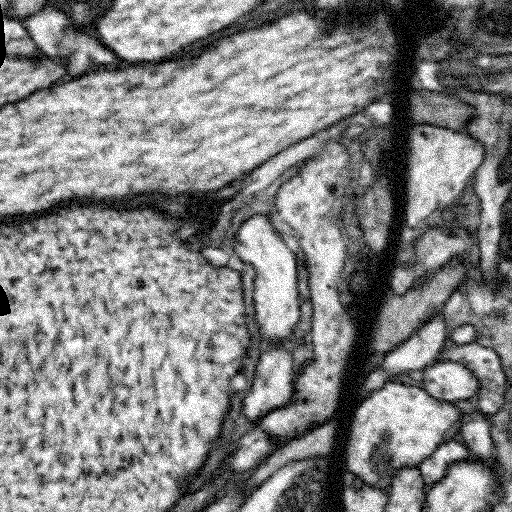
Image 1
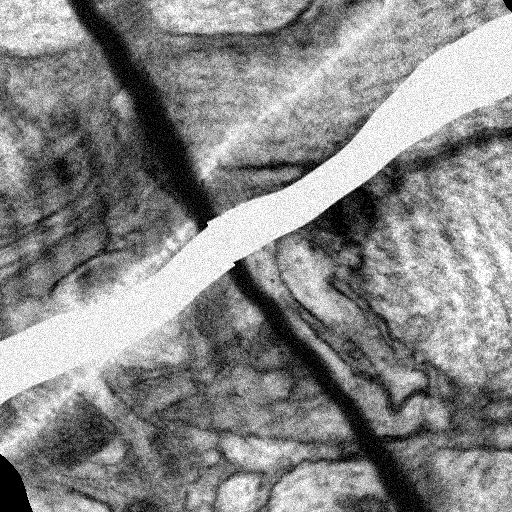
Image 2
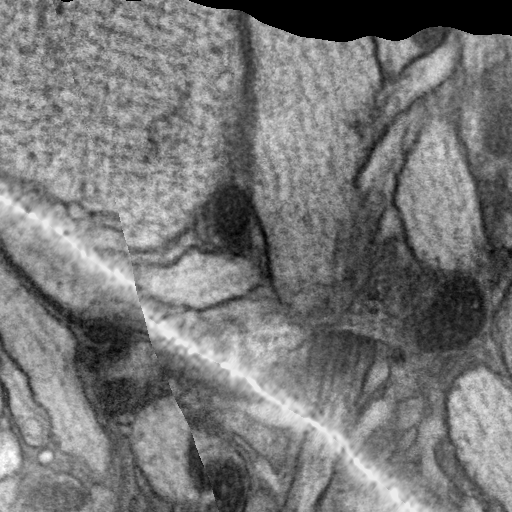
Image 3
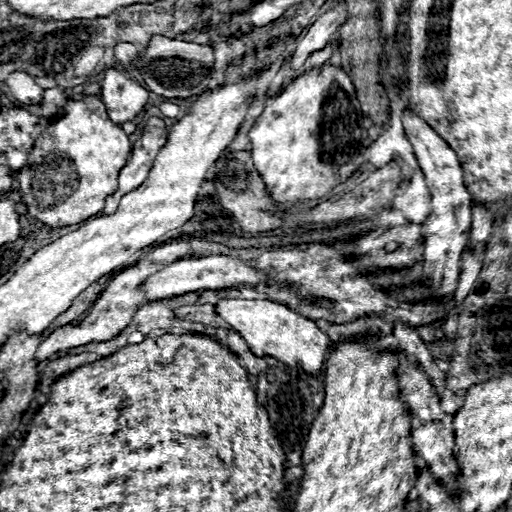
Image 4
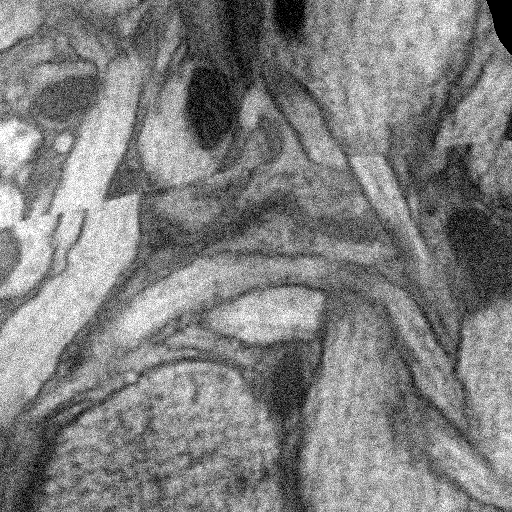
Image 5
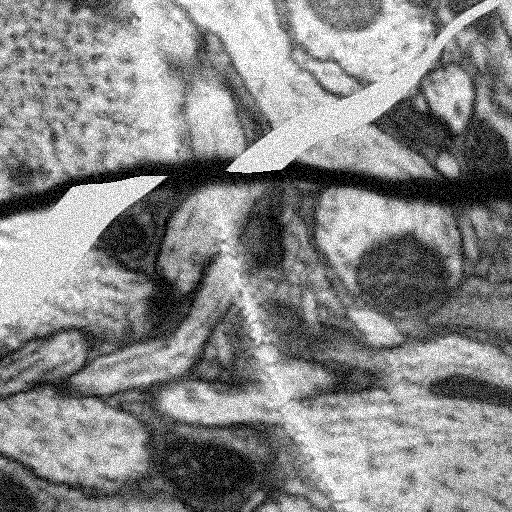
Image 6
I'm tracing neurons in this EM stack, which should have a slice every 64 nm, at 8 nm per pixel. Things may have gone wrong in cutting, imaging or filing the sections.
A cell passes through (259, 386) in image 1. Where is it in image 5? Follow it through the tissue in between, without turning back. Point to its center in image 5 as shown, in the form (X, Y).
(195, 334)

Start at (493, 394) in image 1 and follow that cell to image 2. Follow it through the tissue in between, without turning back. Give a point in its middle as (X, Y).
(201, 501)

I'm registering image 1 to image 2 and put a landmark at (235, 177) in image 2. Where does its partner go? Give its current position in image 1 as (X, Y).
(290, 155)

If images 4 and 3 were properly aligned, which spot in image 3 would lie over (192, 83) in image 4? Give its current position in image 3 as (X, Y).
(68, 487)

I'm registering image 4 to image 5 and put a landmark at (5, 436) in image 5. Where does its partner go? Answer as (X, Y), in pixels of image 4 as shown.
(0, 367)

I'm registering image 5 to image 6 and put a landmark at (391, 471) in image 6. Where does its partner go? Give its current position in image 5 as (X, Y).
(405, 64)

